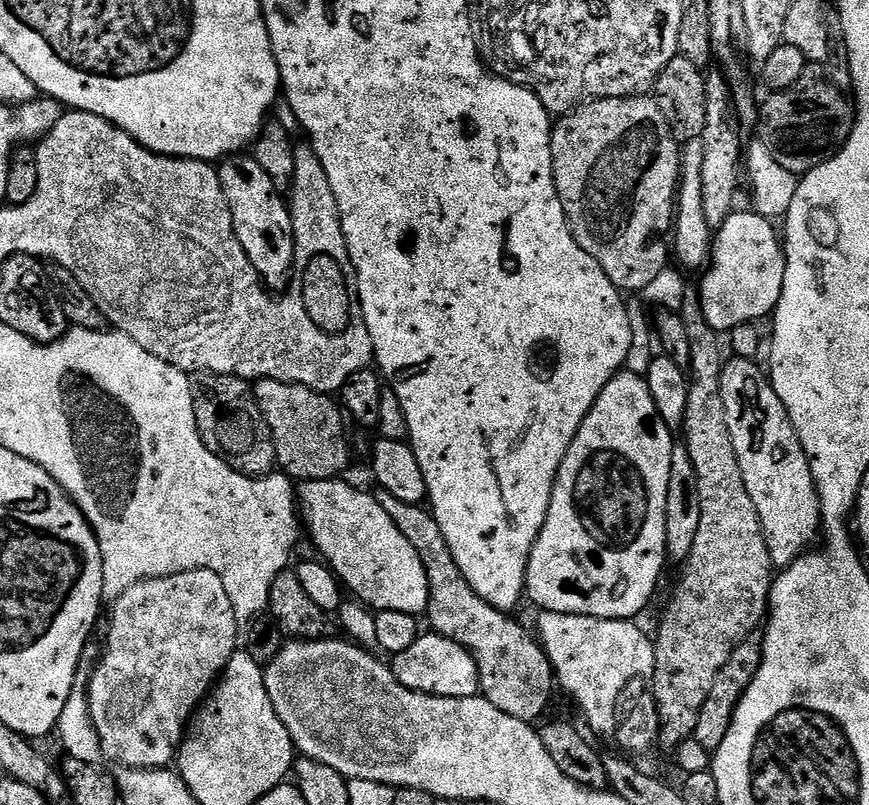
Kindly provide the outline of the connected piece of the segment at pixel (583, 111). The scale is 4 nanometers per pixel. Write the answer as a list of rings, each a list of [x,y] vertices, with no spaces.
[[[648,94],[588,98],[571,112],[563,113],[552,125],[554,186],[570,230],[578,246],[606,270],[606,278],[621,293],[643,293],[658,273],[669,267],[670,244],[667,239],[664,241],[664,235],[667,237],[674,228],[681,155],[681,145],[666,122],[666,114]]]

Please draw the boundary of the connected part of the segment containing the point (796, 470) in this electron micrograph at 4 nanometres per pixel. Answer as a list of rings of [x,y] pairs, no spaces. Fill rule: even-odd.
[[[732,358],[725,363],[722,370],[722,406],[726,406],[730,442],[734,442],[734,454],[742,470],[742,482],[746,482],[750,502],[754,502],[754,510],[758,510],[773,569],[783,570],[817,543],[822,532],[820,499],[814,486],[808,455],[790,422],[786,406],[782,398],[778,398],[769,373],[765,369],[763,372],[756,363],[752,358]]]

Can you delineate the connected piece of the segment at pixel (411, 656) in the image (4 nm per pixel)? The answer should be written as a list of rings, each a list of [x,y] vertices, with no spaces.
[[[435,634],[417,635],[415,642],[406,650],[395,653],[390,667],[394,678],[415,692],[446,698],[470,698],[477,695],[478,677],[474,658],[453,640],[445,640]]]

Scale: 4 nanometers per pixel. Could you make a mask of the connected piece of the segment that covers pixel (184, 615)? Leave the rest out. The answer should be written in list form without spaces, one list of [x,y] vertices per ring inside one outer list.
[[[186,570],[173,576],[159,576],[153,580],[143,580],[128,590],[121,596],[115,597],[111,601],[112,613],[108,616],[108,637],[104,640],[104,653],[100,656],[100,661],[96,664],[96,669],[92,672],[92,681],[86,684],[88,693],[88,713],[92,719],[94,730],[100,739],[100,751],[105,757],[117,760],[124,768],[162,768],[167,769],[168,764],[177,759],[180,751],[180,743],[184,740],[184,734],[188,727],[189,720],[192,719],[197,708],[204,703],[209,692],[212,691],[220,673],[230,662],[230,658],[238,650],[236,644],[236,615],[234,606],[230,602],[230,594],[226,594],[226,586],[222,586],[222,578],[214,570]]]

